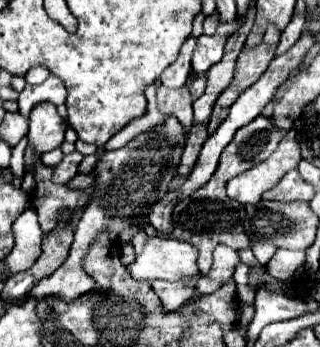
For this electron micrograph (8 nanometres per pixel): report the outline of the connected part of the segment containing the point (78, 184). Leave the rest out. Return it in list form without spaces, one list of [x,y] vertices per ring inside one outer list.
[[[78,173],[67,185],[74,189],[85,189],[95,184],[96,179],[93,173],[80,174]]]

